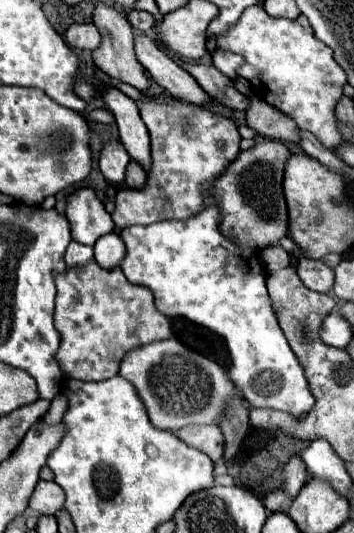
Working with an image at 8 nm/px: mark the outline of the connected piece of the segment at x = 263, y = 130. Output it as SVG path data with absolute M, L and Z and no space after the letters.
M250 97L246 119L248 125L264 137L278 139L282 143L298 143L298 127L294 121L258 97Z

